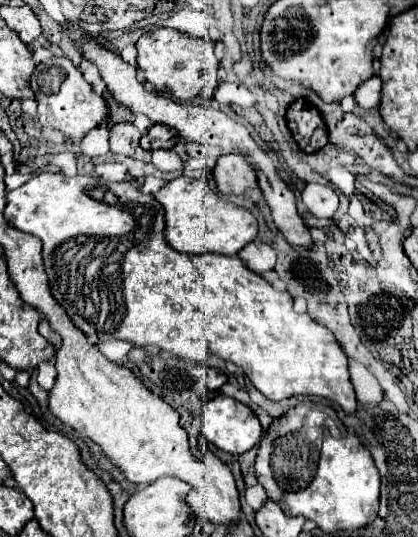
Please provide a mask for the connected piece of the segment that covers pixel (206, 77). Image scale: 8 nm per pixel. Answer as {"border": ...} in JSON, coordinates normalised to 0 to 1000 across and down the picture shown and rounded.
{"border":[[[366,52],[347,60],[328,78],[328,119],[352,153],[380,171],[404,171],[428,186],[462,186],[490,171],[510,182],[524,160],[524,112],[510,101],[510,82],[414,52]]]}

